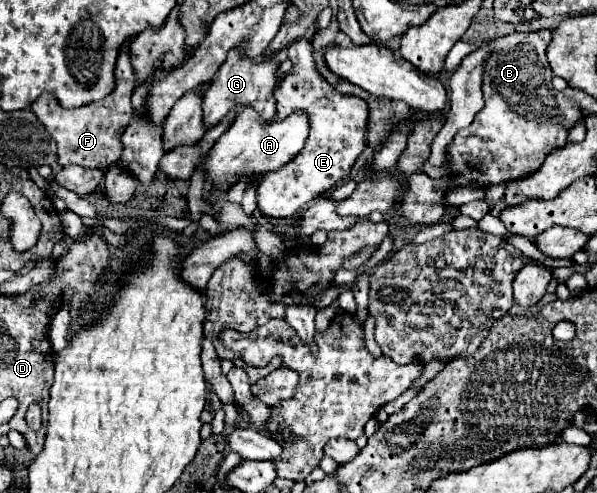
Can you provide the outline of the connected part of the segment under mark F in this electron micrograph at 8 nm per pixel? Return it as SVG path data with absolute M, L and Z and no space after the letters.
M129 43L119 53L117 65L115 65L115 91L107 95L103 101L83 105L79 109L63 109L53 93L41 93L41 97L31 105L31 111L37 115L37 119L45 125L47 133L57 141L57 161L61 167L67 165L81 165L81 167L107 167L113 165L121 157L121 135L123 129L127 129L127 121L133 117L131 109L131 93L135 89L135 77L133 67L129 63L127 53Z

